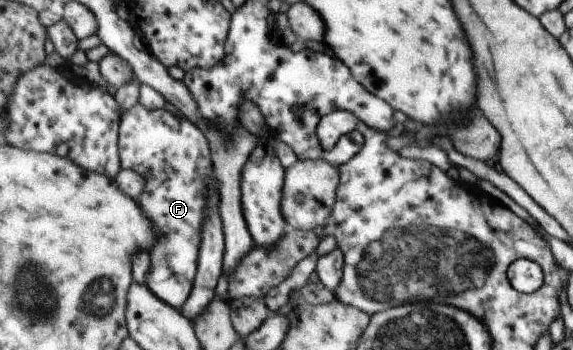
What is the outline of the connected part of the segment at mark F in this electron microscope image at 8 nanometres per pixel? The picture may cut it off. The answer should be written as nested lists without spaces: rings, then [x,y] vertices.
[[[139,102],[122,116],[119,146],[122,168],[134,170],[147,178],[145,190],[137,201],[153,221],[159,236],[150,252],[152,267],[146,284],[163,302],[181,310],[190,298],[195,277],[198,275],[198,260],[206,219],[204,211],[208,205],[208,181],[214,174],[210,142],[205,133],[185,116],[176,116],[164,109],[151,110]]]

